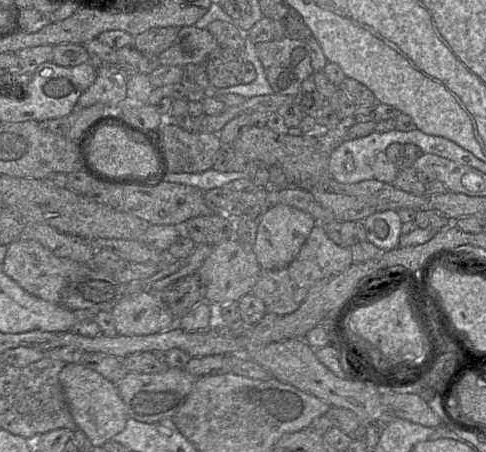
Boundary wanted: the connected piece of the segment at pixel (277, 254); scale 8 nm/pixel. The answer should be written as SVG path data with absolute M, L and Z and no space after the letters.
M276 204L267 208L258 225L253 244L260 269L276 270L288 266L316 225L316 220L310 214L295 207Z

